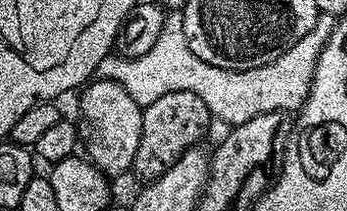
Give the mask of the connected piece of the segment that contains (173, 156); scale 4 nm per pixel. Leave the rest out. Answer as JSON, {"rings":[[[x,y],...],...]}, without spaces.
{"rings":[[[168,91],[168,95],[160,95],[156,103],[145,106],[142,111],[140,127],[140,147],[136,147],[133,176],[138,176],[142,183],[160,179],[189,149],[199,144],[198,140],[212,124],[208,107],[204,107],[204,99],[200,95],[192,95],[192,91]]]}

